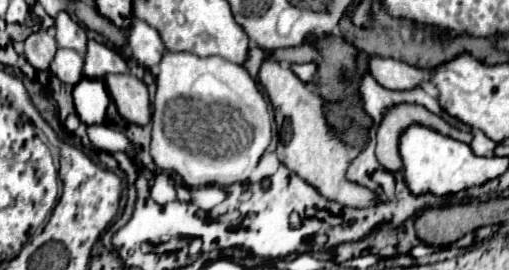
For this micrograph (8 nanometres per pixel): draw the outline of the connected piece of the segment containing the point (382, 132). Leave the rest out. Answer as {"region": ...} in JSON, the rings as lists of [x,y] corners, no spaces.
{"region":[[[395,104],[391,106],[379,128],[377,128],[377,146],[375,146],[375,156],[379,164],[389,170],[389,172],[399,172],[401,170],[401,156],[397,152],[397,136],[409,126],[409,124],[423,124],[429,126],[445,136],[453,136],[459,142],[467,142],[473,138],[469,132],[461,132],[453,126],[449,126],[441,116],[431,114],[427,108],[419,104]]]}

